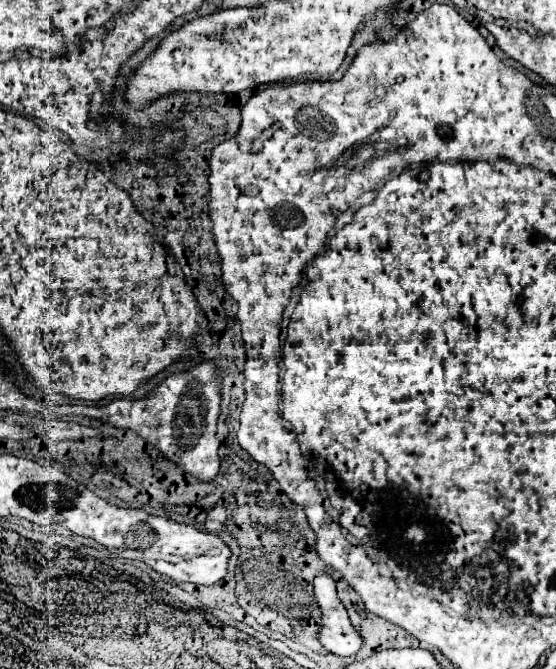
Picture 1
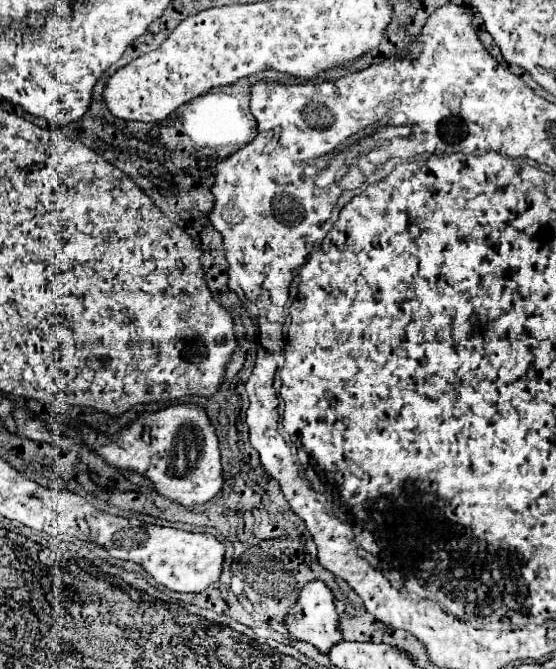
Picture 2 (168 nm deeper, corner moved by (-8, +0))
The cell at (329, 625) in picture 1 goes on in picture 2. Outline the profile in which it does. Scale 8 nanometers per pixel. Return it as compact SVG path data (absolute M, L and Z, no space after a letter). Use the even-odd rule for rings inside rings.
M318 580L308 582L300 594L298 600L288 608L286 618L284 618L286 630L290 632L292 638L296 640L304 640L308 644L312 644L314 648L318 648L320 652L328 652L328 646L334 646L336 642L340 642L340 634L336 630L336 608L332 602L332 592Z

